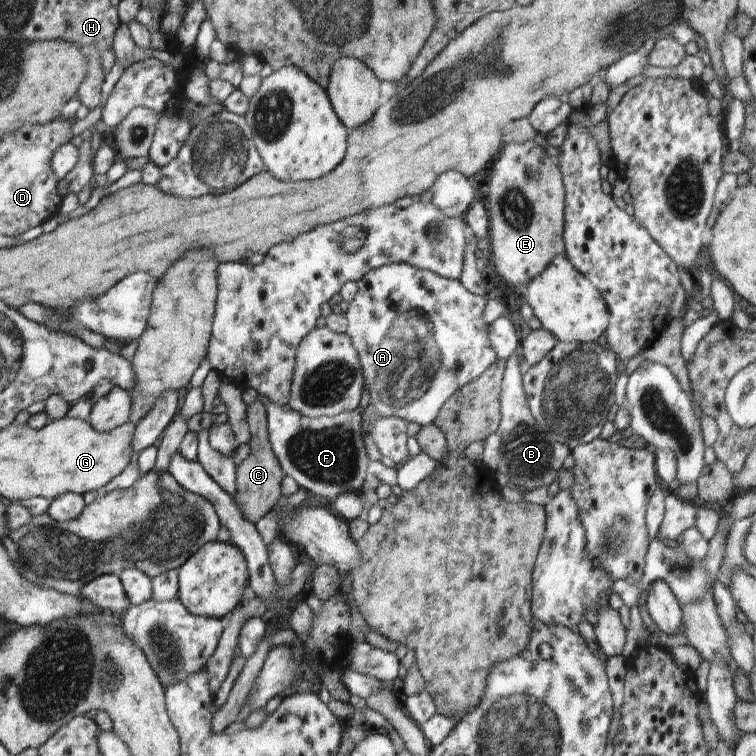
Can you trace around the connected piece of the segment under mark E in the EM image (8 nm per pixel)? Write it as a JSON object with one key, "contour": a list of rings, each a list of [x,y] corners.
{"contour":[[[534,141],[502,146],[500,157],[492,163],[493,171],[486,187],[489,214],[490,263],[500,278],[524,289],[558,254],[564,254],[565,186],[556,158],[546,154]]]}

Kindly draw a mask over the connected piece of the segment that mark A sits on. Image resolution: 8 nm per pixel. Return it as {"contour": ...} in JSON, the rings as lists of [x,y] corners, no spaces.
{"contour":[[[406,263],[387,264],[367,272],[357,282],[357,293],[345,313],[346,334],[359,356],[369,404],[380,417],[400,417],[428,426],[445,400],[460,387],[477,379],[496,362],[483,310],[487,300],[472,294],[458,279],[447,279]]]}

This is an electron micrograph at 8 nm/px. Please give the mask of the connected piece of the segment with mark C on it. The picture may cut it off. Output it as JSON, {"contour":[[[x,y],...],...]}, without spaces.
{"contour":[[[257,399],[247,406],[247,421],[251,432],[250,454],[236,469],[235,502],[239,506],[243,517],[253,525],[256,524],[278,502],[280,483],[286,475],[271,449],[268,434],[267,414],[264,405]]]}

